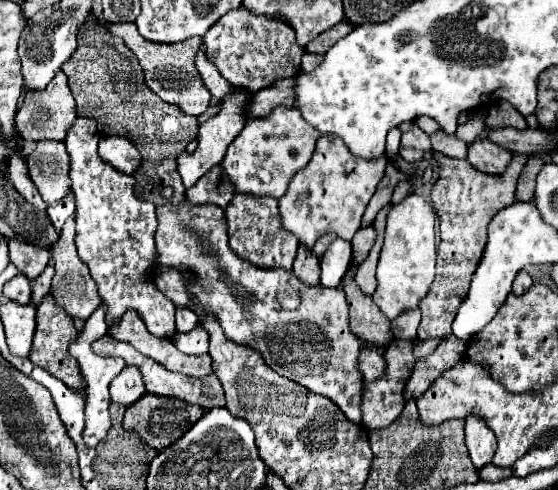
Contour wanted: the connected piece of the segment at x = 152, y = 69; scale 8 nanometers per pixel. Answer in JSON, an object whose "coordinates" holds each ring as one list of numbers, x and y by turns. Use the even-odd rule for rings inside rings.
{"coordinates":[[110,24,108,28,114,36,124,38,126,46,136,54,144,76,146,76,146,86,158,94,164,102,176,104,182,108,182,112,200,116,208,106,210,106,210,92,202,84,202,76,198,76,198,68,194,68,194,56,198,48,202,46,202,40,198,36,184,40,184,42,174,42,174,44,162,44,162,42,150,42,140,36,136,24]]}

